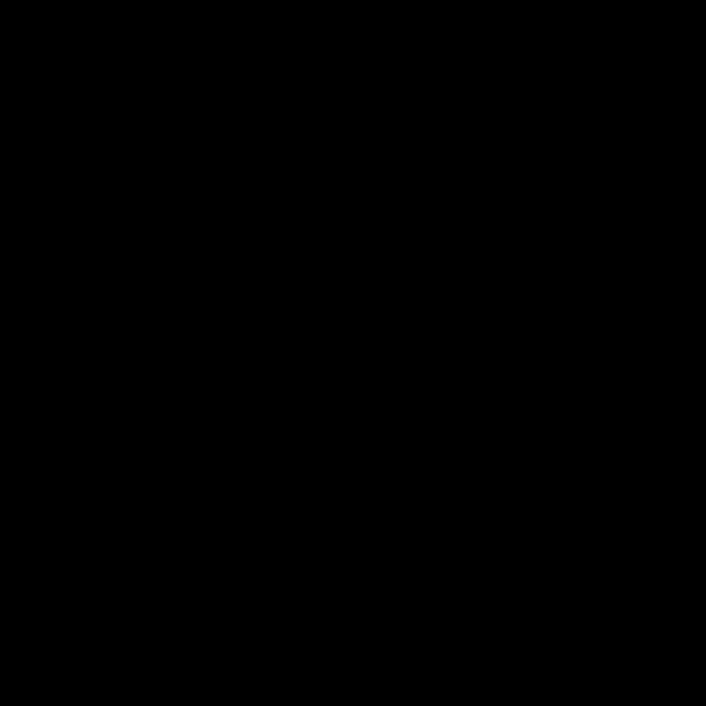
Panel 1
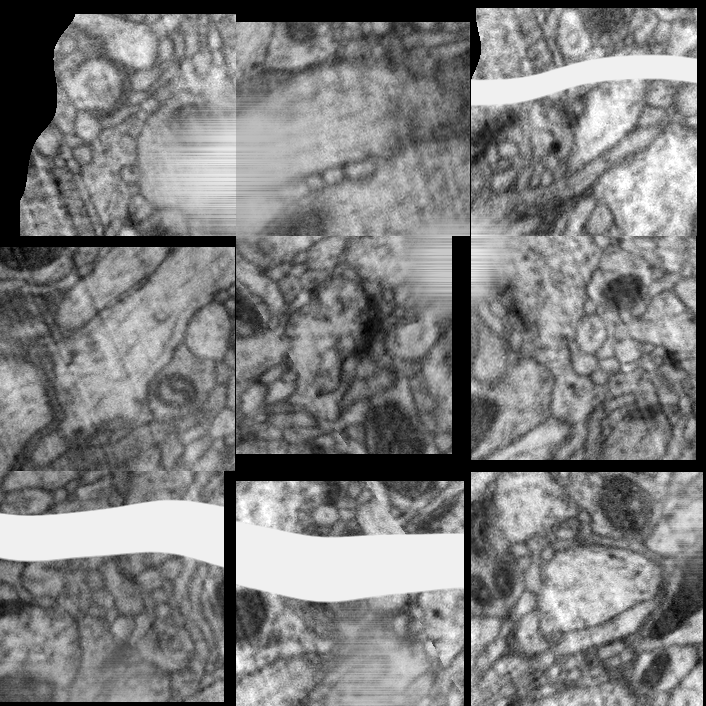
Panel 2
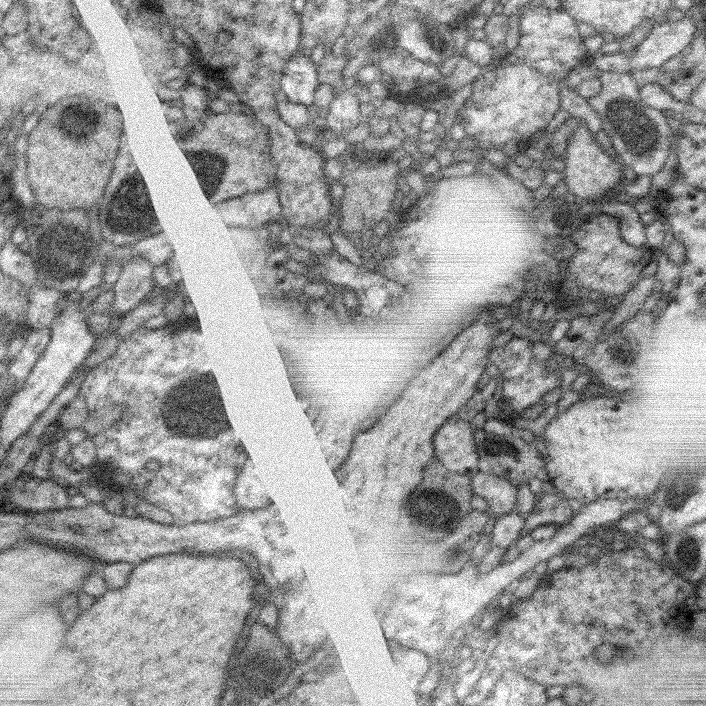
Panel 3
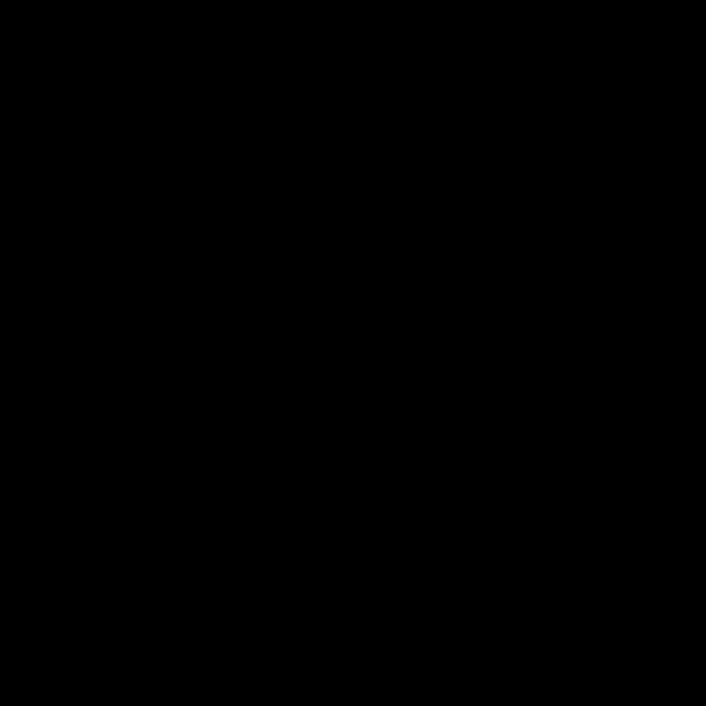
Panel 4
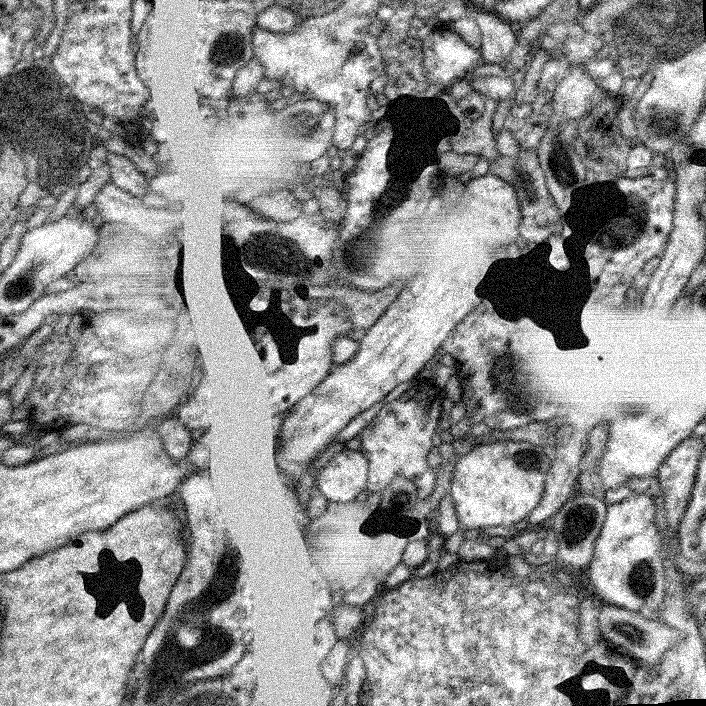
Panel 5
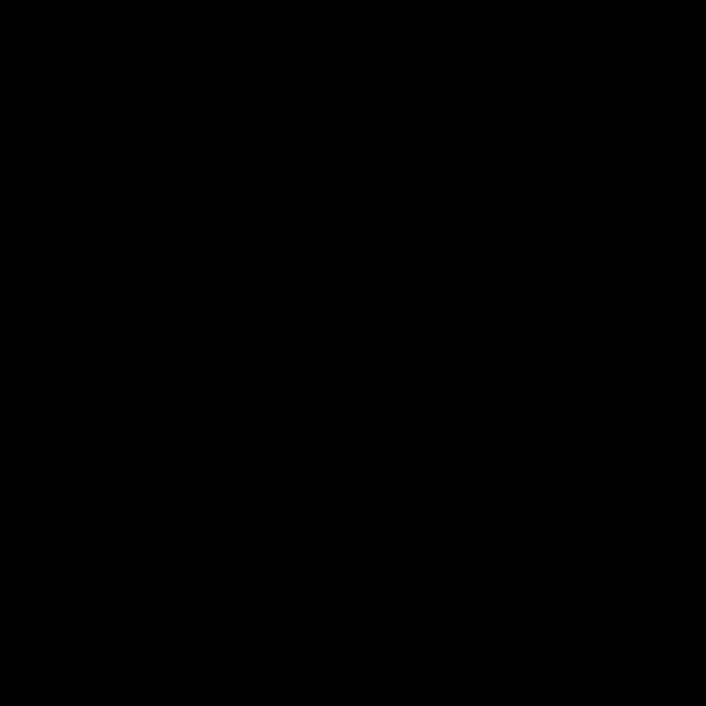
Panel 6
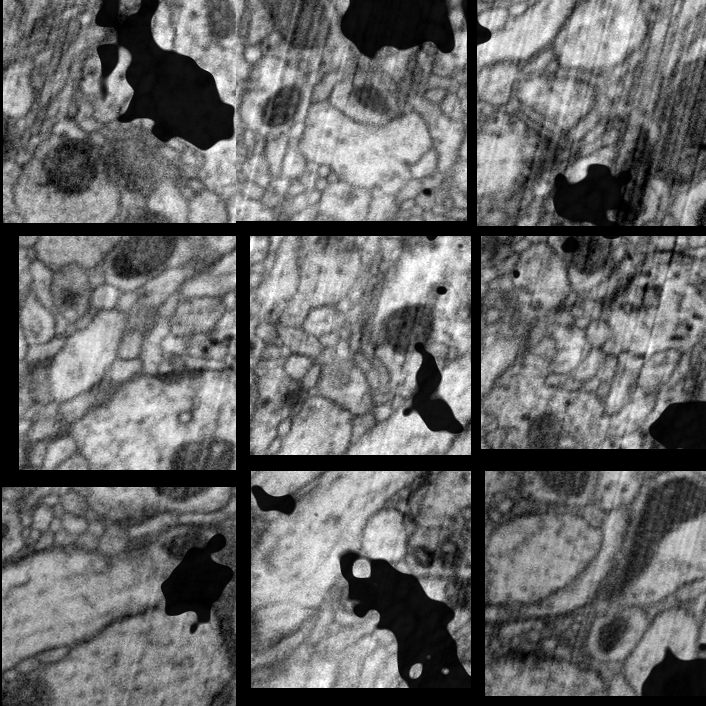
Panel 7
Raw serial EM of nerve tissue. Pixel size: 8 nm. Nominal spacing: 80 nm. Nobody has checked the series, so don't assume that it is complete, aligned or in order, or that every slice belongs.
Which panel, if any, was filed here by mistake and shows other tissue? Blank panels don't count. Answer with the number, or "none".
none

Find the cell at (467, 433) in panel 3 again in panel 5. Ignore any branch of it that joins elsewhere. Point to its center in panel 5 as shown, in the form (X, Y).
(343, 477)

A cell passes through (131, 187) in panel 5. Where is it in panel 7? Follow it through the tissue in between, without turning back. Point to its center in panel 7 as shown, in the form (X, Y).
(206, 213)

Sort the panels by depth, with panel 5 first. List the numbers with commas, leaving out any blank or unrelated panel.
5, 7, 2, 3

